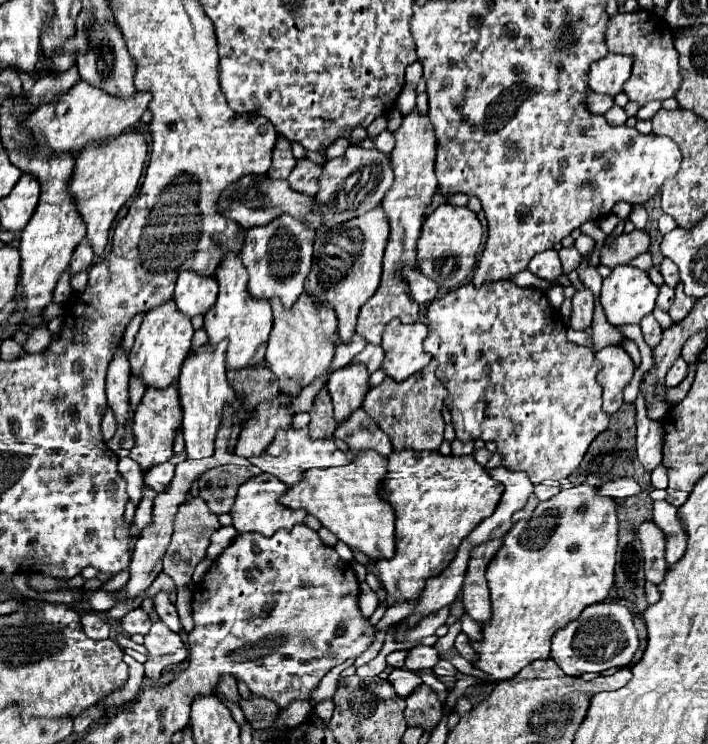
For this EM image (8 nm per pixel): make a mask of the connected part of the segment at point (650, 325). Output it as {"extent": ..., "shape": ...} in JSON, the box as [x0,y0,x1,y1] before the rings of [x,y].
{"extent":[640,315,662,347],"shape":[[[646,315],[642,321],[640,321],[640,327],[642,327],[642,335],[644,335],[644,341],[650,345],[650,347],[656,347],[662,339],[662,327],[658,325],[658,321],[654,319],[654,315]]]}

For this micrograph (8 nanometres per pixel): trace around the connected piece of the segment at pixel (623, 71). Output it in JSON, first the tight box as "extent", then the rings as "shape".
{"extent":[588,53,632,95],"shape":[[[608,53],[604,59],[598,59],[590,65],[588,71],[588,85],[596,93],[616,95],[622,91],[622,85],[628,81],[632,69],[630,55],[616,55]]]}

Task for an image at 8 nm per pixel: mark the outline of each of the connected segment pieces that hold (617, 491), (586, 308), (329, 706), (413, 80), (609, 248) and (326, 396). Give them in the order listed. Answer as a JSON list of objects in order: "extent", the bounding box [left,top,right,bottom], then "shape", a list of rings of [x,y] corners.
[{"extent":[598,477,640,499],"shape":[[[620,477],[620,479],[612,479],[612,481],[602,483],[598,487],[598,493],[606,495],[606,497],[626,499],[626,497],[632,497],[632,495],[640,493],[640,485],[634,479],[630,479],[630,477]]]},{"extent":[570,289,594,331],"shape":[[[576,289],[572,297],[572,319],[570,327],[576,331],[584,331],[592,323],[592,313],[594,313],[594,297],[590,289]]]},{"extent":[314,701,334,723],"shape":[[[322,701],[322,703],[318,703],[318,705],[314,707],[314,715],[316,715],[318,719],[322,719],[324,723],[330,721],[332,711],[334,711],[334,703],[332,703],[332,701]]]},{"extent":[405,60,423,86],"shape":[[[417,60],[406,68],[405,81],[407,84],[417,86],[423,75],[421,63]]]},{"extent":[600,229,650,269],"shape":[[[634,229],[632,233],[622,233],[618,237],[608,237],[600,249],[600,265],[614,269],[616,265],[626,265],[630,259],[646,253],[650,247],[650,237],[646,231]]]},{"extent":[310,389,338,439],"shape":[[[322,389],[316,399],[314,399],[314,405],[310,409],[310,437],[312,439],[328,439],[332,437],[332,433],[336,431],[338,423],[334,421],[334,415],[332,415],[332,399],[330,399],[330,393],[326,389]]]}]

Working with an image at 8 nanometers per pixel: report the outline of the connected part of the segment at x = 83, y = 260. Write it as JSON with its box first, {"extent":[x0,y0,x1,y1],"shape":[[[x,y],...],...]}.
{"extent":[70,239,94,275],"shape":[[[82,239],[72,255],[72,261],[70,261],[70,275],[76,275],[80,271],[86,271],[94,261],[94,251],[88,243],[88,239]]]}

